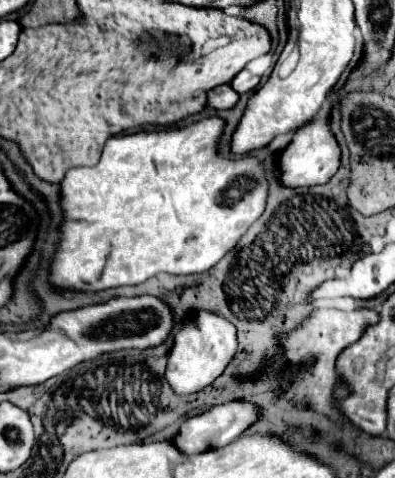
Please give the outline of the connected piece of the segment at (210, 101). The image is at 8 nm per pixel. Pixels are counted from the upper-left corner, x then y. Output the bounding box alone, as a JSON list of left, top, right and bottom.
[207,85,239,109]

